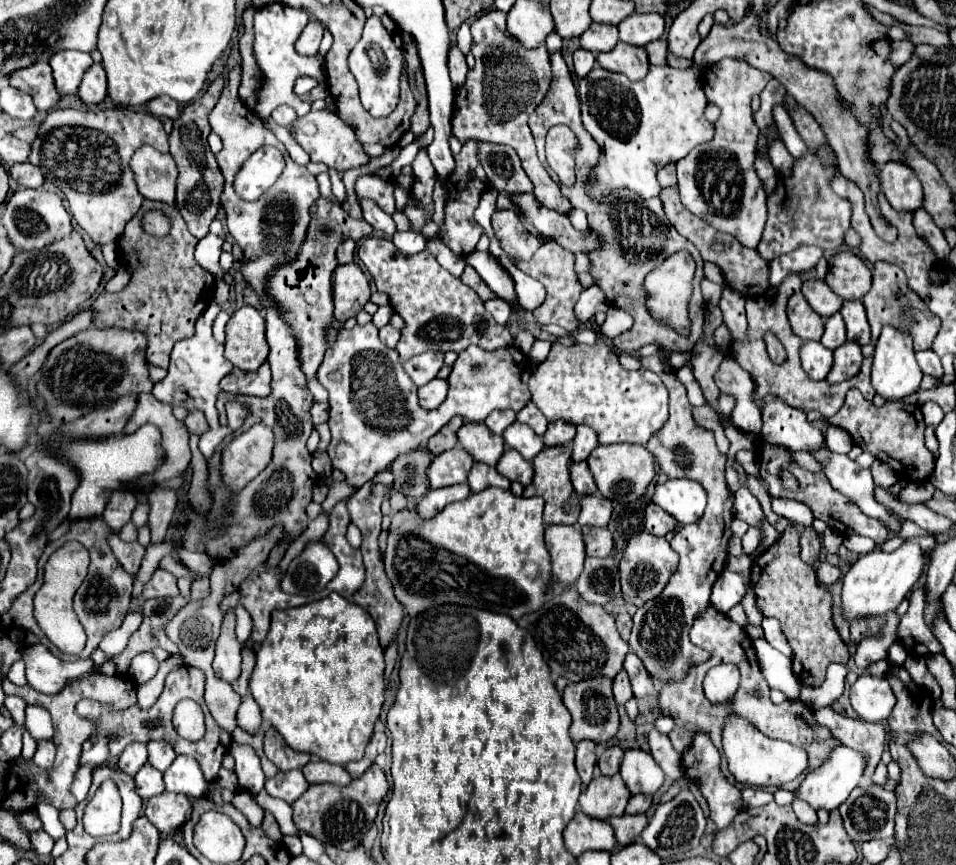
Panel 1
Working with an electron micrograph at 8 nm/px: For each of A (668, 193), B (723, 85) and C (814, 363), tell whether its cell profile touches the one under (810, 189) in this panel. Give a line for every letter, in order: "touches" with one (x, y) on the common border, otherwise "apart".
A: touches (761, 255)
B: touches (765, 221)
C: apart

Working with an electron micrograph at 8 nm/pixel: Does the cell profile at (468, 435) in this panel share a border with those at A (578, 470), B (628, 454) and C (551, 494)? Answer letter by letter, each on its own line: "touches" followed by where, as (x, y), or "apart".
A: apart
B: apart
C: apart

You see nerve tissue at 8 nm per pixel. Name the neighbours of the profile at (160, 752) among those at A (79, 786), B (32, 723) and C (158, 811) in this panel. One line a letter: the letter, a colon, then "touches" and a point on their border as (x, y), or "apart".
A: apart
B: apart
C: apart

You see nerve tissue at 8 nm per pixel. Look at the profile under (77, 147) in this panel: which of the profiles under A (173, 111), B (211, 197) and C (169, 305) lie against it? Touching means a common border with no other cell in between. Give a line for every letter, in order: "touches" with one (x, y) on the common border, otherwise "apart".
A: touches (151, 113)
B: touches (168, 143)
C: touches (130, 219)

